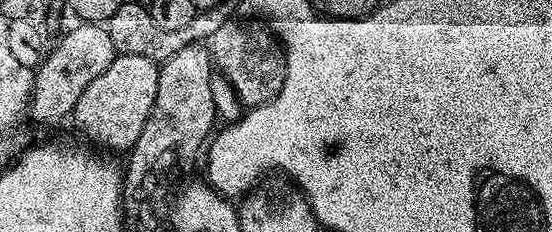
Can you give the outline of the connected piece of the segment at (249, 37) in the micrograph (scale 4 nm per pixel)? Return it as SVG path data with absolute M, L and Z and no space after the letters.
M228 21L205 40L211 51L211 61L216 72L227 78L244 108L260 107L271 102L287 85L287 53L282 43L266 26L250 27L247 23Z

